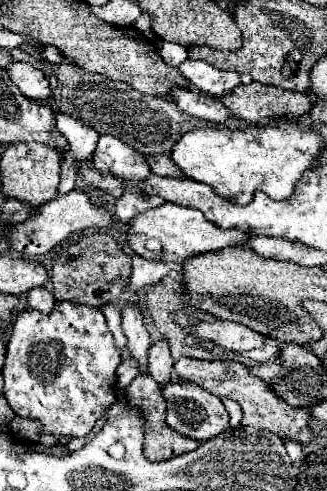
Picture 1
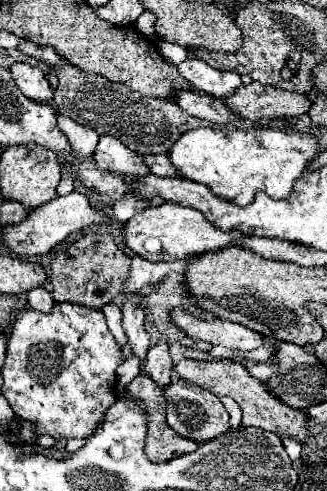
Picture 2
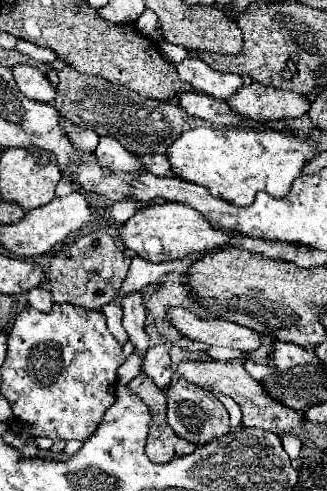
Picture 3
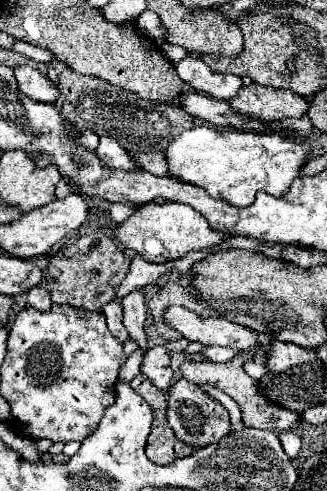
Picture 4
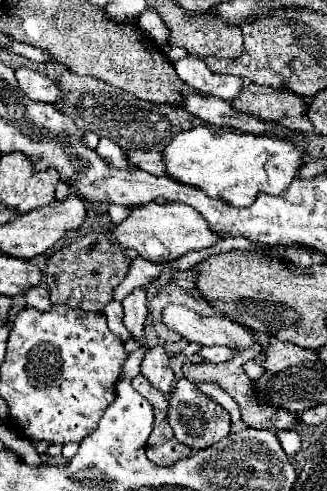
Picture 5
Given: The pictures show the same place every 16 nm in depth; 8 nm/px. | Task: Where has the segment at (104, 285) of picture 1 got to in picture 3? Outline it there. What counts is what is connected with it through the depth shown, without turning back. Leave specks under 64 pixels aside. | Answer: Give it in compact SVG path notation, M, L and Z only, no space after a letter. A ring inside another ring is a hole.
M104 232L82 236L72 246L60 250L50 262L48 280L52 284L52 300L56 304L74 304L90 310L100 310L104 304L118 298L120 286L128 276L130 258L116 246L114 238Z

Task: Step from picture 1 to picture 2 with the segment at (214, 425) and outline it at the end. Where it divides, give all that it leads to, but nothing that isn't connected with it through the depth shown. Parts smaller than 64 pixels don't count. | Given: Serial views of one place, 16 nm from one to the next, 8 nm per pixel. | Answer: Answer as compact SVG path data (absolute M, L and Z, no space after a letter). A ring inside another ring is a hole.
M182 380L182 386L168 384L168 388L164 388L164 398L168 402L168 412L166 412L168 426L184 438L190 438L196 442L208 442L212 438L224 434L230 428L228 426L228 412L224 408L224 404L212 392L208 392L196 384L190 384L184 380Z

